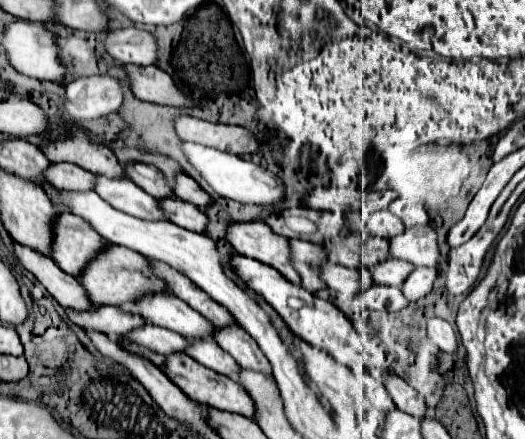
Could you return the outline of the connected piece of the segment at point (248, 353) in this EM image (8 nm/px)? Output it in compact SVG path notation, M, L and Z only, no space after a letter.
M234 325L234 327L216 329L214 339L224 351L228 351L236 359L236 363L242 369L252 369L252 371L260 371L260 373L272 371L266 355L260 351L256 341L242 327Z

